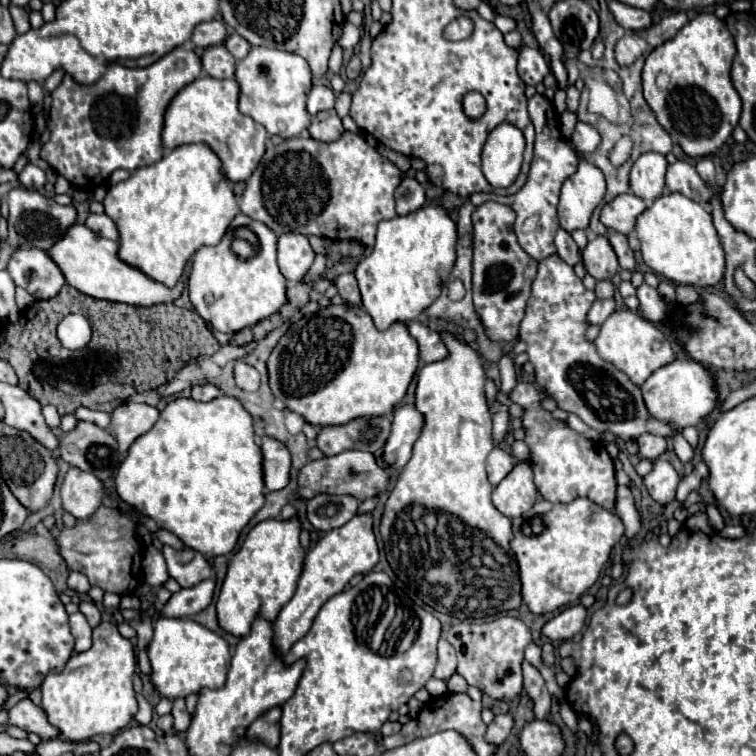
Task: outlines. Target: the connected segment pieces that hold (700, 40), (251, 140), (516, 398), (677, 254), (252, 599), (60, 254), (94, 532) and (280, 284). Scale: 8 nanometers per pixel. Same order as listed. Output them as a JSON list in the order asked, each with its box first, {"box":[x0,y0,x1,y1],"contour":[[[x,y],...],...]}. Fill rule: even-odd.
[{"box":[642,12,742,158],"contour":[[[704,12],[704,14],[698,14],[694,20],[690,20],[672,40],[658,46],[646,58],[644,72],[642,72],[644,98],[650,104],[650,108],[656,112],[660,126],[670,136],[674,136],[674,140],[682,146],[682,150],[692,158],[702,158],[702,156],[714,154],[726,142],[726,138],[732,134],[732,130],[738,126],[740,112],[742,112],[742,100],[730,80],[730,68],[732,68],[734,56],[736,56],[736,44],[734,44],[732,34],[724,26],[724,22],[718,20],[714,14]],[[662,72],[670,76],[670,86],[666,90],[662,90],[656,84],[656,78]]]},{"box":[162,76,268,182],"contour":[[[202,76],[182,88],[166,110],[166,124],[162,132],[164,146],[176,148],[182,144],[206,142],[222,160],[224,174],[230,182],[248,180],[264,156],[268,134],[262,124],[238,110],[238,94],[240,86],[234,78],[216,80],[212,76]]]},{"box":[510,382,616,510],"contour":[[[518,382],[510,398],[514,404],[520,404],[526,410],[522,422],[526,428],[526,444],[530,446],[530,464],[534,468],[536,486],[542,498],[548,502],[572,502],[578,496],[588,496],[592,502],[614,510],[612,486],[616,498],[616,478],[614,464],[606,448],[600,442],[592,442],[570,430],[564,422],[554,420],[548,410],[540,408],[538,404],[544,394],[534,384]]]},{"box":[636,192,724,288],"contour":[[[678,192],[662,194],[638,216],[636,236],[642,244],[644,262],[658,276],[676,284],[690,284],[698,288],[716,286],[724,276],[724,248],[712,224],[712,214],[702,204],[680,196]]]},{"box":[216,516,306,638],"contour":[[[298,516],[290,520],[262,520],[250,530],[244,546],[228,564],[228,572],[216,602],[218,622],[226,632],[240,638],[246,636],[258,612],[266,620],[274,620],[280,608],[292,598],[306,556],[306,550],[300,544],[300,530],[302,524]]]},{"box":[48,224,184,306],"contour":[[[74,224],[66,232],[66,236],[48,250],[48,254],[60,266],[68,284],[92,298],[100,298],[100,300],[108,300],[108,302],[124,302],[130,306],[154,306],[154,304],[172,302],[172,300],[180,298],[182,290],[184,290],[182,280],[174,288],[166,288],[164,284],[148,278],[138,268],[132,268],[130,264],[120,260],[118,242],[96,236],[84,224]]]},{"box":[58,506,142,596],"contour":[[[100,506],[88,520],[80,520],[74,528],[64,528],[58,536],[58,548],[70,570],[82,572],[92,586],[104,592],[124,596],[142,582],[142,546],[136,538],[136,524],[116,508]]]},{"box":[188,214,286,334],"contour":[[[238,214],[216,246],[200,246],[192,258],[188,292],[198,314],[216,330],[234,334],[278,312],[286,302],[286,280],[276,262],[278,236],[258,220]]]}]

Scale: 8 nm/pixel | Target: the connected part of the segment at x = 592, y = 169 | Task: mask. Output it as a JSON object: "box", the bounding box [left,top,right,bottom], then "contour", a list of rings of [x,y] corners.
{"box":[558,142,606,232],"contour":[[[571,142],[569,145],[580,155],[580,160],[578,170],[562,186],[558,216],[560,216],[560,228],[564,228],[566,232],[574,232],[588,228],[594,208],[604,198],[606,182],[604,174],[596,166],[588,164]]]}

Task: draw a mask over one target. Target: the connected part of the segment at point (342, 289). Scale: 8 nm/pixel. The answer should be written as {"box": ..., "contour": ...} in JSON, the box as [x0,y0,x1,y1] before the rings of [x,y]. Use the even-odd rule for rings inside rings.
{"box":[336,274,362,306],"contour":[[[342,274],[342,276],[338,276],[336,278],[336,286],[338,286],[338,294],[344,298],[346,304],[352,304],[352,306],[360,306],[362,304],[360,290],[358,290],[354,274]]]}

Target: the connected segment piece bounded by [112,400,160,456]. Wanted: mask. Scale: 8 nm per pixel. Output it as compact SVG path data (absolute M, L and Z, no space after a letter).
M124 402L112 412L112 426L114 426L114 436L120 446L120 454L126 456L130 444L146 434L158 420L160 412L158 408L152 408L142 402Z

